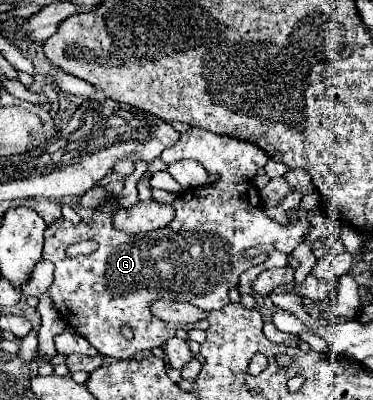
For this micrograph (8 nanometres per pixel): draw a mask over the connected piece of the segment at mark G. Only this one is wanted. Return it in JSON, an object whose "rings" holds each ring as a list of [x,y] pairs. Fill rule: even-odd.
{"rings":[[[192,126],[188,132],[184,132],[180,136],[180,140],[172,148],[166,148],[162,152],[160,159],[165,164],[171,164],[181,159],[202,162],[208,172],[218,174],[218,180],[206,188],[182,192],[180,194],[180,208],[176,210],[176,218],[168,226],[164,226],[160,230],[152,230],[148,234],[134,234],[134,236],[124,234],[122,230],[118,230],[114,226],[114,210],[102,210],[102,208],[98,208],[94,212],[92,224],[72,224],[64,218],[58,218],[44,232],[42,260],[50,260],[56,266],[54,282],[46,294],[50,296],[54,308],[60,312],[60,316],[64,320],[70,320],[66,324],[74,332],[78,332],[80,336],[86,336],[86,340],[100,354],[116,358],[116,360],[132,358],[132,356],[142,354],[142,352],[150,352],[152,348],[162,346],[168,338],[174,336],[176,324],[162,322],[162,320],[154,318],[154,314],[152,314],[152,302],[154,300],[184,300],[184,302],[190,302],[192,306],[200,308],[202,312],[220,310],[226,304],[230,304],[228,288],[238,284],[240,274],[250,270],[256,264],[262,264],[268,258],[268,252],[262,252],[254,258],[246,258],[244,256],[246,250],[256,248],[256,246],[276,246],[278,252],[290,254],[296,246],[302,244],[302,239],[308,230],[312,230],[310,220],[290,218],[288,224],[282,226],[276,220],[266,216],[262,202],[260,202],[260,194],[254,186],[256,170],[266,164],[266,154],[264,154],[264,150],[260,150],[252,142],[236,140],[230,136],[220,136],[220,134],[214,134],[210,130]],[[82,238],[96,238],[96,242],[100,244],[100,250],[96,250],[90,256],[70,258],[66,254],[66,250],[72,244],[80,242]],[[124,324],[134,328],[132,340],[124,340],[120,336],[118,328]]]}

